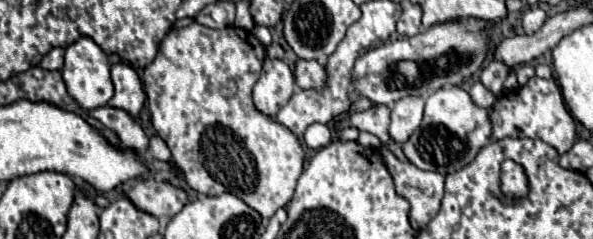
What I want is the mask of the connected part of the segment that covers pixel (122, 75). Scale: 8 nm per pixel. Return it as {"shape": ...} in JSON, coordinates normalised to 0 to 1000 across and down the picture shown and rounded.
{"shape":[[[201,259],[187,276],[187,335],[194,351],[194,402],[180,427],[180,444],[211,460],[214,477],[221,477],[221,494],[234,502],[248,402],[231,301],[218,268]]]}

